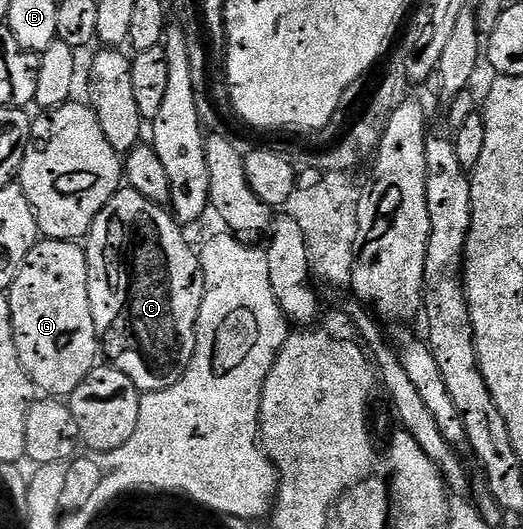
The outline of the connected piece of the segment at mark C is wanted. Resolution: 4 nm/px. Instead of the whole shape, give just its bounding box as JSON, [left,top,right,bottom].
[83,188,205,392]

